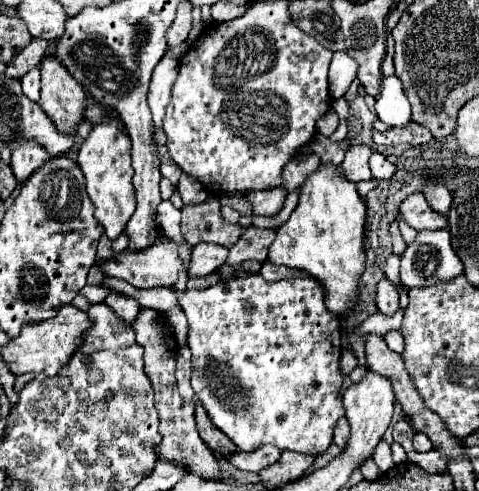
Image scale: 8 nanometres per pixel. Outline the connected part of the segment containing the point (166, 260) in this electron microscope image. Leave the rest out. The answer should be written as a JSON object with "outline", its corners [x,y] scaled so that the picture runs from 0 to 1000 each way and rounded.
{"outline":[[[342,485],[330,497],[313,501],[305,513],[255,513],[242,521],[242,530],[225,530],[221,538],[205,542],[213,546],[213,554],[221,554],[221,562],[255,566],[284,587],[355,587],[372,574],[372,558],[384,546],[384,534],[372,521],[372,497],[355,485]]]}

